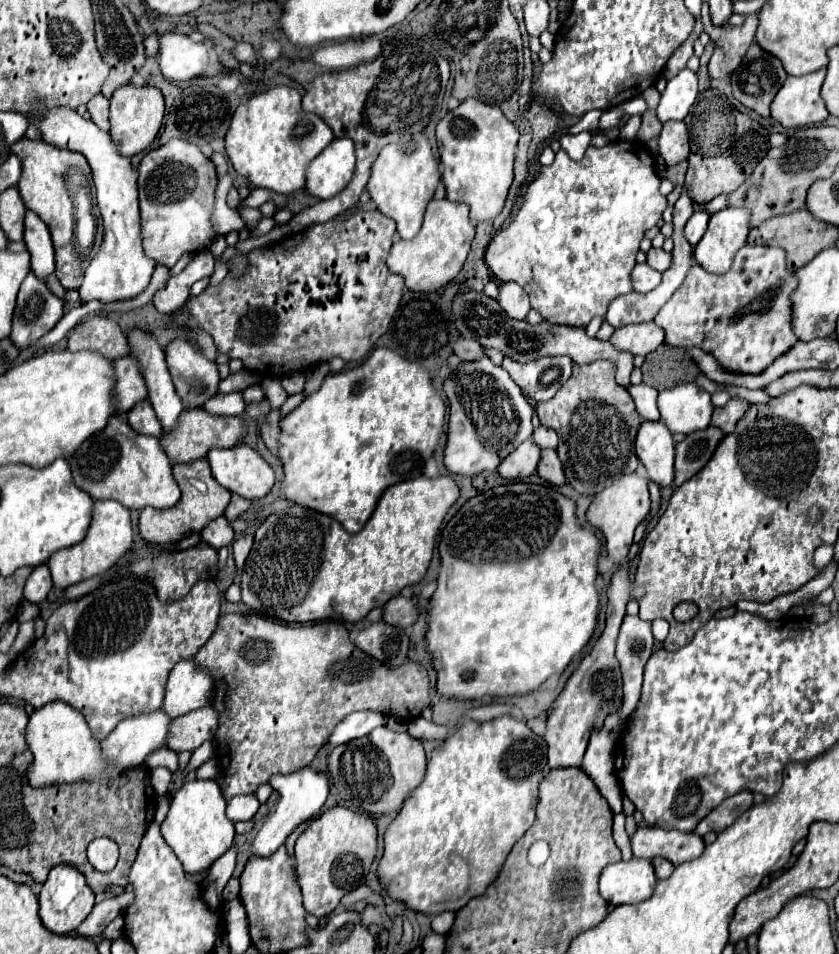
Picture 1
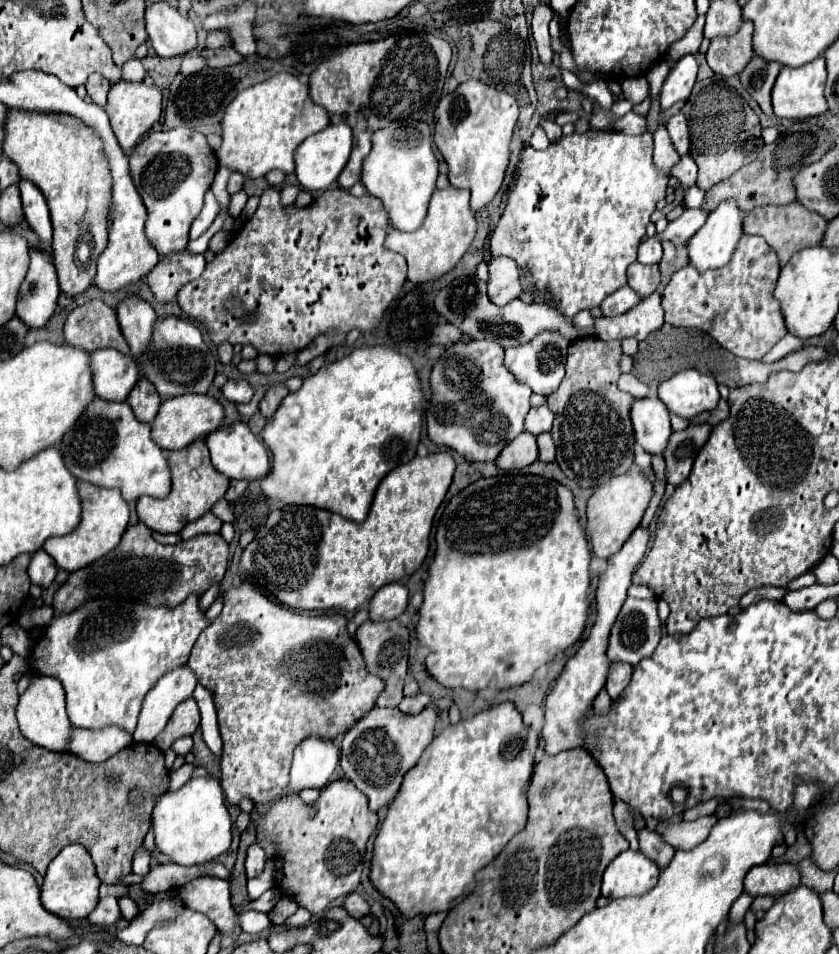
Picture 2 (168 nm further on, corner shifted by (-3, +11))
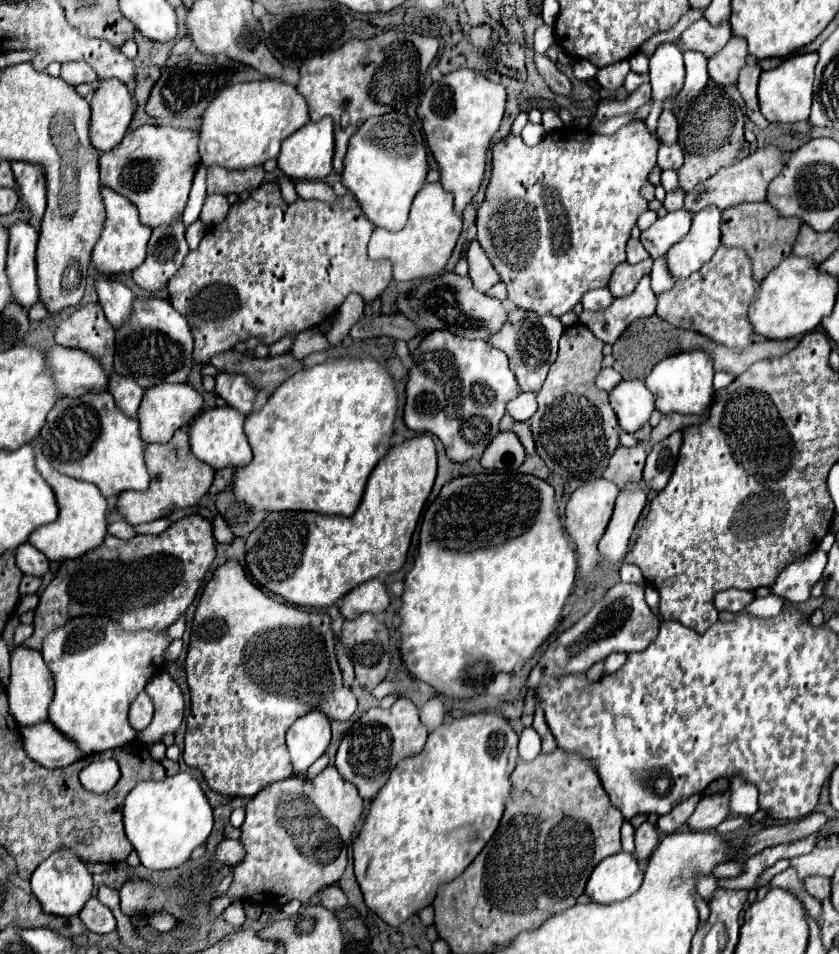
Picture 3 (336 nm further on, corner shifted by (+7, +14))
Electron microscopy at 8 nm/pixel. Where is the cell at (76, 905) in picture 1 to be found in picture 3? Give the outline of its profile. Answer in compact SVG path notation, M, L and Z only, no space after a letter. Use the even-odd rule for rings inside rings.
M60 849L56 853L52 853L32 875L30 879L32 885L32 893L36 895L36 899L42 903L44 913L52 913L52 915L62 915L62 917L70 917L70 915L78 915L80 909L84 907L84 903L90 899L92 895L92 875L88 873L86 865L82 863L80 857L76 857L74 851L70 849Z

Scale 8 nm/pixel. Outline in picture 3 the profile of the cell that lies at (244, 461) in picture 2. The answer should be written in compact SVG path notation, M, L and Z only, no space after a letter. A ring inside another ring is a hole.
M214 407L210 411L202 411L188 429L190 435L190 449L194 453L196 459L208 463L214 469L222 469L222 467L238 467L238 465L246 465L252 461L252 449L248 443L248 437L244 433L244 419L246 415L242 415L240 411L232 409L232 407Z

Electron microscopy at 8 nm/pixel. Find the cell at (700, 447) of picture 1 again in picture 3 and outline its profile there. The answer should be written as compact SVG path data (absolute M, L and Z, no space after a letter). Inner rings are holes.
M676 431L652 447L642 473L644 483L652 491L662 491L670 481L680 445L682 445L682 431Z

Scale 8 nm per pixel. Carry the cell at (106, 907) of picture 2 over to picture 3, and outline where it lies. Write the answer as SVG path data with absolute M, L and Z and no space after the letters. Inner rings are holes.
M92 897L84 905L84 909L80 911L80 919L92 933L110 933L116 927L116 919L110 913L110 909L106 905L102 905L96 897Z

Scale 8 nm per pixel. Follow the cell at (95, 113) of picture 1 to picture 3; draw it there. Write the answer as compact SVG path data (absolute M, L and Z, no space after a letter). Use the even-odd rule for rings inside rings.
M70 61L68 65L62 65L62 71L60 71L60 77L64 81L68 81L70 85L80 85L80 83L94 83L98 81L94 69L84 63L84 61Z

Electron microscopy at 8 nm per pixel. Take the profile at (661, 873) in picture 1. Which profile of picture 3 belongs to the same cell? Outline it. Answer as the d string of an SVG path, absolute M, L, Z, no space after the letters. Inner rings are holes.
M642 823L638 829L636 829L636 857L638 859L648 859L652 855L652 851L656 849L658 845L658 831L652 823Z

